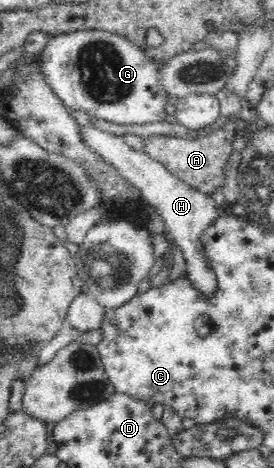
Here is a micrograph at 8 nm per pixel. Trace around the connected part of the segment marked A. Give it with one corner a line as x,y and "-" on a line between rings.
225,122
225,130
219,128
213,131
211,136
203,138
182,138
173,135
153,135
143,139
142,150
149,154
157,162
161,162
167,171
174,174
177,178
192,186
195,190
200,190
203,194
211,196
217,190
225,186
227,178
227,166
231,166
231,156
235,154
233,142
235,136
229,134
231,122

